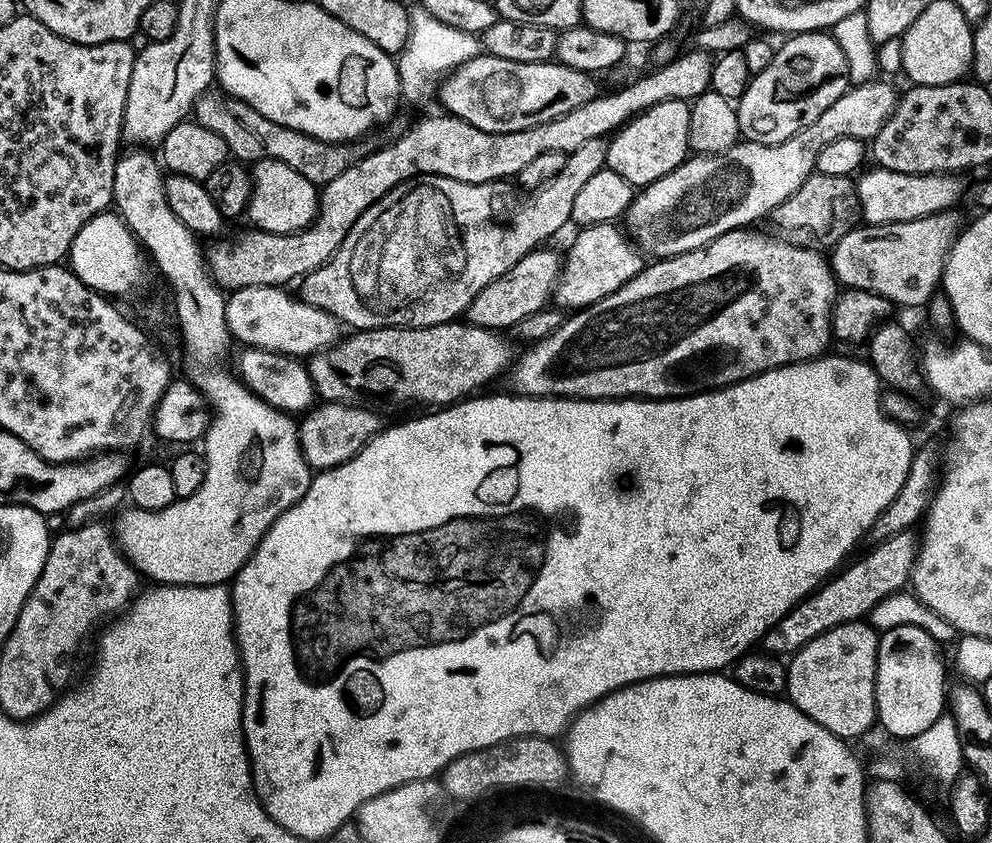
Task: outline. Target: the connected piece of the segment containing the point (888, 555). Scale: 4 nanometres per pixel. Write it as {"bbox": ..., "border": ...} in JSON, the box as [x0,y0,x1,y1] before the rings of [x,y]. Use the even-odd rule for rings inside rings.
{"bbox":[762,530,918,658],"border":[[[905,530],[871,546],[873,548],[861,560],[853,559],[847,566],[841,567],[812,595],[795,604],[776,625],[770,628],[762,638],[763,651],[777,658],[791,657],[792,653],[806,646],[806,642],[818,638],[818,634],[834,626],[864,620],[874,606],[882,602],[882,598],[890,598],[890,594],[901,591],[909,583],[912,575],[912,563],[916,560],[918,547],[917,533]]]}

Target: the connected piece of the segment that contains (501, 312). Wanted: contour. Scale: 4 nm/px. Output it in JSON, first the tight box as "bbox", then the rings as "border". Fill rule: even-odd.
{"bbox":[466,246,561,330],"border":[[[541,246],[535,252],[526,254],[517,264],[510,266],[506,274],[494,278],[494,282],[487,284],[478,294],[478,298],[470,302],[466,313],[467,323],[479,328],[510,330],[514,322],[542,310],[553,299],[561,267],[561,253],[559,256],[558,253],[551,252],[548,246]]]}

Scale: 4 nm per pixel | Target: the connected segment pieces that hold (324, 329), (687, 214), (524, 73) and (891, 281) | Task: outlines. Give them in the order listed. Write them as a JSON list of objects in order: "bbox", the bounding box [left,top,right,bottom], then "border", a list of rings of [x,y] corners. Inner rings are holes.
[{"bbox":[225,285,340,358],"border":[[[279,285],[264,286],[248,286],[233,289],[227,297],[225,306],[225,320],[233,339],[245,347],[262,348],[268,351],[280,352],[287,356],[295,356],[304,358],[328,348],[329,345],[339,339],[340,323],[334,319],[332,315],[326,314],[325,311],[317,307],[310,306],[304,300],[295,295],[290,296],[287,289]]]},{"bbox":[622,78,898,258],"border":[[[873,78],[865,83],[849,87],[848,91],[842,94],[842,98],[838,98],[838,102],[833,102],[827,110],[822,110],[822,114],[818,114],[818,118],[810,127],[804,129],[802,132],[797,132],[796,135],[791,136],[788,140],[784,140],[780,144],[756,144],[752,140],[744,140],[743,142],[736,143],[730,150],[720,152],[716,156],[689,155],[683,164],[679,164],[674,170],[670,170],[670,174],[658,178],[652,184],[643,185],[642,190],[637,191],[633,195],[632,205],[628,207],[628,211],[622,217],[623,223],[628,223],[628,228],[626,227],[627,235],[630,237],[632,243],[640,249],[641,253],[647,254],[652,258],[663,258],[693,252],[699,248],[704,248],[711,240],[717,240],[722,234],[744,230],[749,226],[755,225],[752,224],[755,220],[760,220],[763,216],[765,219],[779,204],[786,202],[786,198],[790,198],[790,194],[794,194],[794,190],[798,190],[798,186],[802,186],[802,182],[806,182],[806,178],[812,175],[816,167],[817,154],[830,142],[834,142],[838,138],[858,138],[859,140],[868,142],[878,134],[878,130],[882,130],[886,118],[890,118],[890,114],[896,108],[896,101],[898,99],[898,92],[895,92],[887,83],[891,84],[887,79]]]},{"bbox":[438,54,598,132],"border":[[[487,54],[470,58],[465,64],[453,68],[443,80],[444,85],[438,88],[438,96],[440,92],[440,100],[444,103],[443,111],[487,132],[513,132],[526,130],[530,126],[542,126],[554,118],[562,118],[562,114],[570,114],[570,110],[598,95],[598,88],[592,81],[595,79],[587,72],[579,72],[559,62],[510,62],[506,58]]]},{"bbox":[830,211,962,309],"border":[[[959,211],[936,212],[926,218],[914,218],[910,222],[893,224],[864,224],[851,228],[840,240],[831,245],[830,263],[837,281],[845,289],[857,292],[871,292],[873,296],[886,298],[891,305],[901,304],[904,308],[923,309],[937,293],[944,279],[944,261],[952,243],[962,231]]]}]

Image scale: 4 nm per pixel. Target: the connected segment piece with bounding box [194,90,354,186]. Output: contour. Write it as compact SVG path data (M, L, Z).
M223 90L205 92L195 103L194 119L196 123L206 126L206 130L214 130L214 134L218 134L222 142L226 142L229 153L237 161L255 162L269 159L286 162L286 166L298 170L302 178L310 178L310 182L317 186L329 184L331 180L338 178L338 174L342 174L342 170L346 170L354 161L351 143L331 144L310 134L302 134L290 126L270 122L266 114L258 114L254 106L228 95Z

